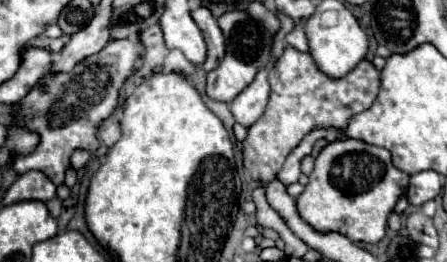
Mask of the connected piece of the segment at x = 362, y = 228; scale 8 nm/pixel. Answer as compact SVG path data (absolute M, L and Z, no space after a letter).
M359 139L333 141L315 159L315 169L309 175L309 183L307 183L305 191L297 197L297 213L303 217L303 221L307 221L319 233L335 231L355 243L359 243L359 241L379 243L385 237L387 217L393 211L399 197L405 193L407 185L409 185L409 175L399 171L391 163L391 153L387 149L369 145Z

